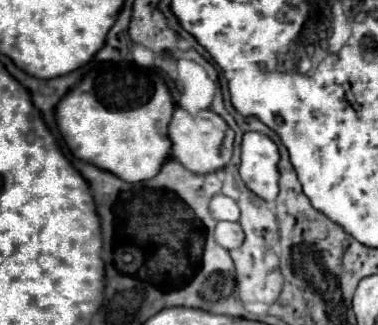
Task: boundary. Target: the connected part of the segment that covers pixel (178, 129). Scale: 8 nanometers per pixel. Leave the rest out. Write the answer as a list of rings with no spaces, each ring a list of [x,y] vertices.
[[[181,107],[175,109],[173,119],[169,123],[169,139],[173,141],[173,151],[171,155],[183,163],[183,167],[187,167],[193,173],[213,173],[217,169],[223,169],[233,155],[233,141],[235,141],[235,133],[233,129],[223,121],[223,117],[219,117],[215,111],[205,109],[199,113],[189,113]]]

